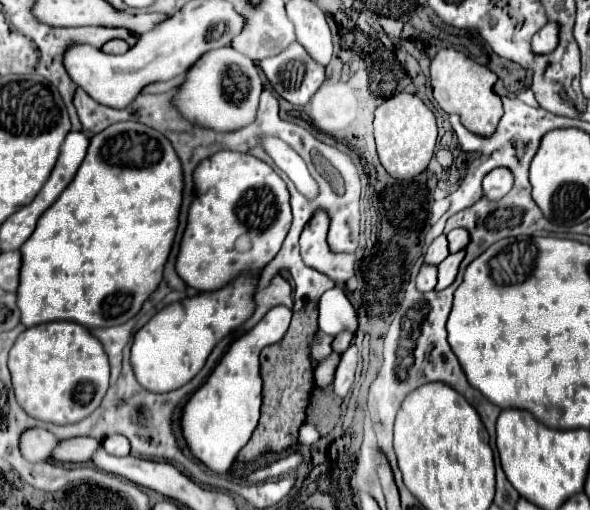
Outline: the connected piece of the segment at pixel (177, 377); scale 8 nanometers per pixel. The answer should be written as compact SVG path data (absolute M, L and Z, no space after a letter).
M244 275L218 291L200 293L156 313L134 335L130 361L138 383L152 393L168 393L186 385L204 367L216 343L254 313L254 289L256 281Z

